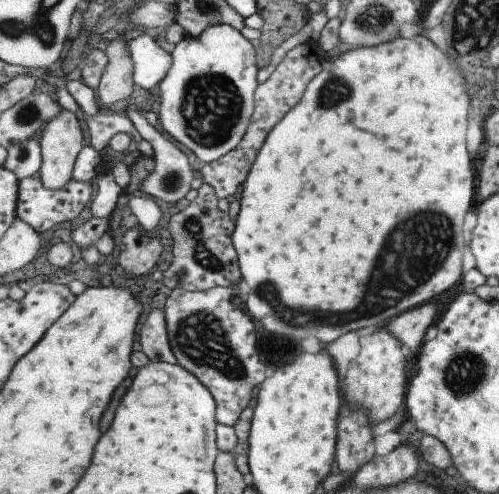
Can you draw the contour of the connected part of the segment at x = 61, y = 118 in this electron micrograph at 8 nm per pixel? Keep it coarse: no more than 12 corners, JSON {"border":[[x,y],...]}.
{"border":[[62,109],[43,125],[43,183],[63,189],[85,148],[80,119]]}

